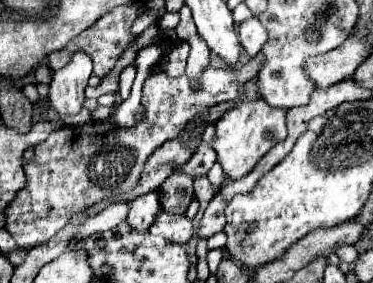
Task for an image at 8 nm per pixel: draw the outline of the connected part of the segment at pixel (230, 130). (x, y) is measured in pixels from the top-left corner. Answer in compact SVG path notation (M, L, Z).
M261 98L241 104L227 114L219 122L215 122L215 138L211 142L211 148L217 152L217 162L221 164L225 176L229 180L239 180L245 174L249 174L257 162L287 134L285 128L285 110L267 106Z

